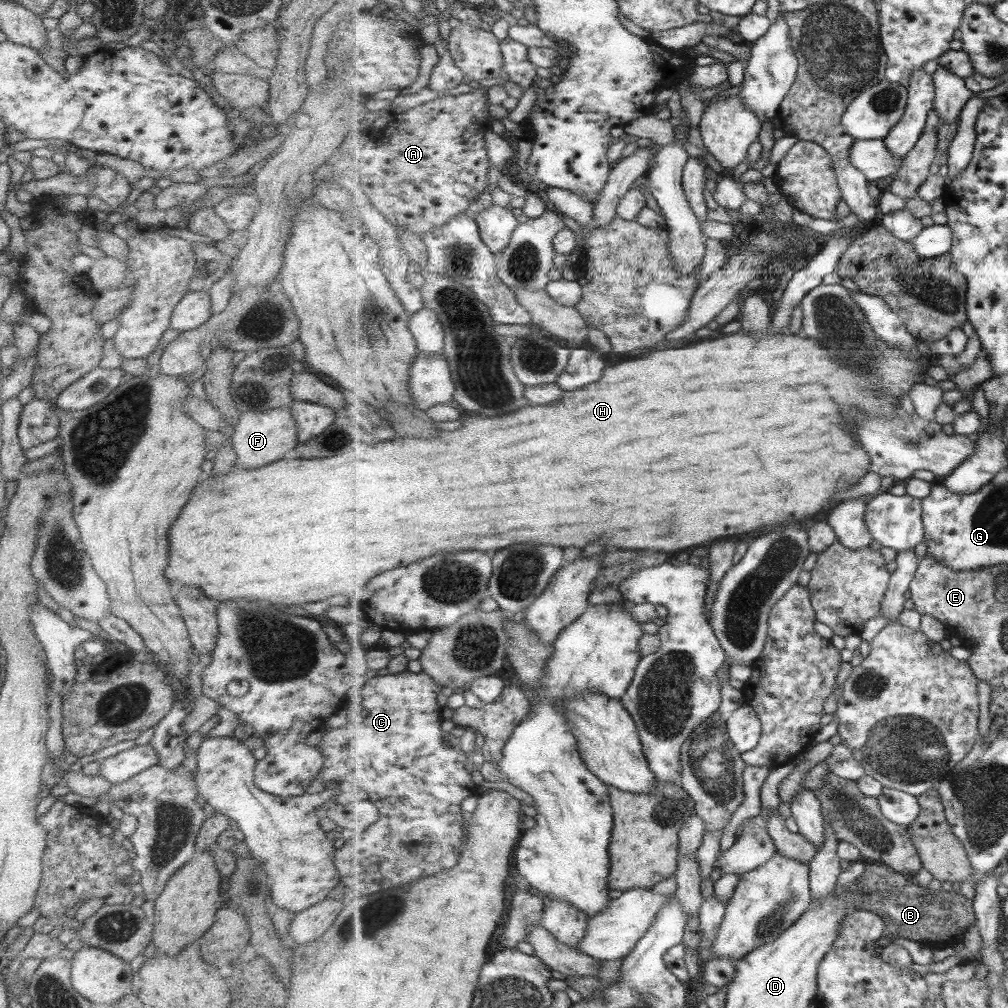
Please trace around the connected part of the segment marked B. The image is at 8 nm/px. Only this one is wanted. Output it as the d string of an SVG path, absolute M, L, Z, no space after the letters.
M867 861L864 873L857 879L862 901L856 904L856 908L878 914L889 930L887 936L892 934L892 938L903 937L931 947L941 947L941 944L951 947L956 942L962 942L966 926L976 924L973 899L952 890L933 891L921 887L915 880L899 874L883 862Z

